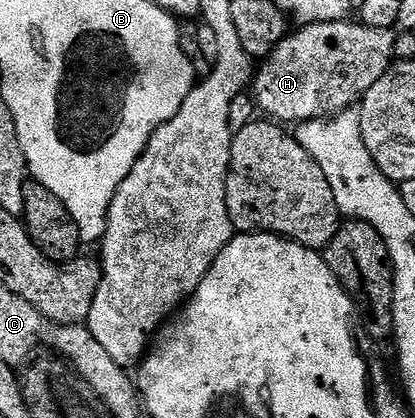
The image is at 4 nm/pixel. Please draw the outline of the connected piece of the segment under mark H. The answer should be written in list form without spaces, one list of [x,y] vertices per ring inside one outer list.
[[[355,20],[315,22],[302,25],[299,31],[288,33],[273,52],[262,59],[253,78],[253,97],[256,107],[276,123],[298,124],[315,118],[334,116],[354,107],[388,70],[394,61],[396,33],[390,29],[369,28]]]

